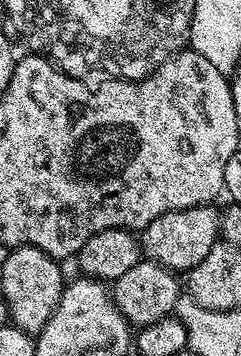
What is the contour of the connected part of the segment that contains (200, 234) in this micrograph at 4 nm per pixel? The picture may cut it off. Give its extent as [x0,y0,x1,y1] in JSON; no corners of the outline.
[138,204,221,274]

